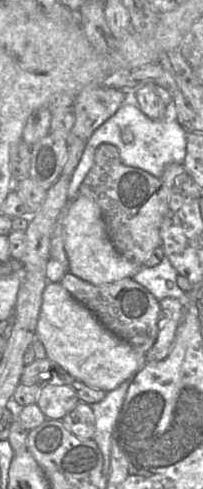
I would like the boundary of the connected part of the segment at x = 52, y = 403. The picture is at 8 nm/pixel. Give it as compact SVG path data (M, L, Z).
M65 384L41 386L37 405L48 419L61 420L79 402L75 390Z

